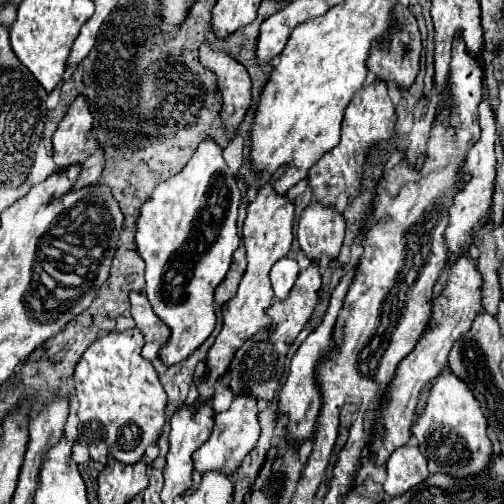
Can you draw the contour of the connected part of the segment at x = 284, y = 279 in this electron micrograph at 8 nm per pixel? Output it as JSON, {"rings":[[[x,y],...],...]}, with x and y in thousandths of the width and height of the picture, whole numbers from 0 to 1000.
{"rings":[[[560,512],[540,528],[536,560],[540,560],[540,571],[544,571],[544,587],[552,595],[560,595],[575,583],[591,540],[595,540],[595,532],[591,532],[587,516],[579,516],[579,512]]]}

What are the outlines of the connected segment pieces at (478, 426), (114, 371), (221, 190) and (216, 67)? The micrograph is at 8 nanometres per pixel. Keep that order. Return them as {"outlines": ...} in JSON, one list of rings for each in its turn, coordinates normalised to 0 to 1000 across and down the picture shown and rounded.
{"outlines":[[[[881,734],[853,770],[845,810],[817,841],[817,865],[829,869],[829,889],[849,913],[853,940],[881,937],[917,948],[960,933],[976,913],[976,877],[964,865],[964,845],[952,798],[944,798],[937,774],[905,742]]],[[[258,651],[254,659],[218,659],[171,690],[147,734],[151,786],[159,802],[159,873],[175,877],[183,913],[210,917],[210,905],[222,901],[246,921],[266,921],[317,865],[325,845],[329,778],[306,726],[278,706],[282,687],[286,671],[274,651]]],[[[405,278],[381,317],[369,325],[369,333],[357,345],[313,365],[278,413],[266,480],[270,500],[290,524],[290,563],[282,579],[294,587],[313,631],[337,651],[337,671],[317,694],[317,714],[325,726],[345,726],[369,714],[421,663],[429,647],[421,579],[448,548],[460,504],[476,488],[476,468],[468,456],[472,401],[476,377],[468,369],[464,345],[452,337],[440,313],[440,294],[425,278]]],[[[405,83],[397,95],[397,123],[433,151],[433,175],[444,194],[437,230],[444,250],[452,258],[464,258],[480,242],[488,214],[496,210],[496,151],[476,123],[456,115],[444,99],[421,99],[413,83]]]]}

